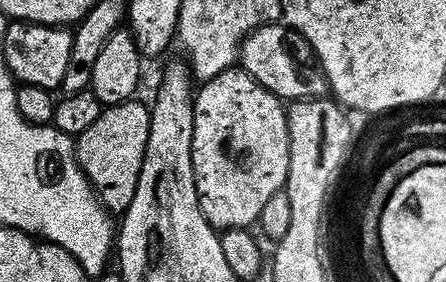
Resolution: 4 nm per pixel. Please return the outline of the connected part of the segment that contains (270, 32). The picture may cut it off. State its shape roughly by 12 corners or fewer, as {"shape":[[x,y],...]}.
{"shape":[[283,22],[239,46],[243,71],[284,102],[327,96],[306,51]]}

